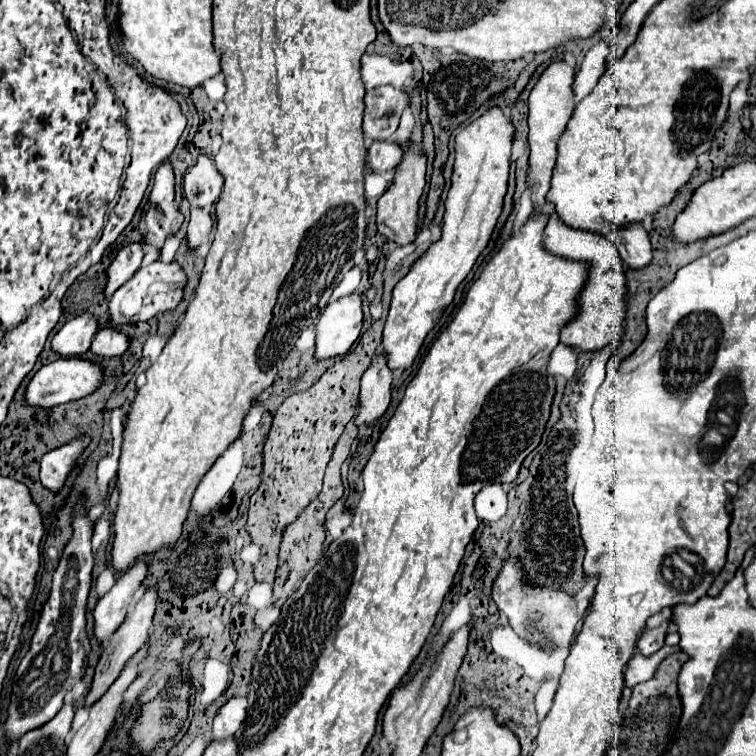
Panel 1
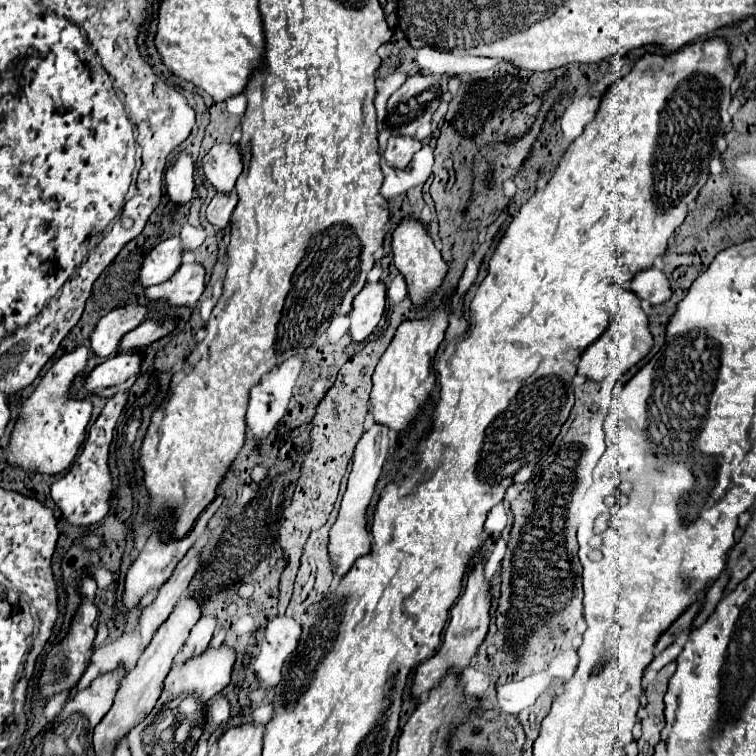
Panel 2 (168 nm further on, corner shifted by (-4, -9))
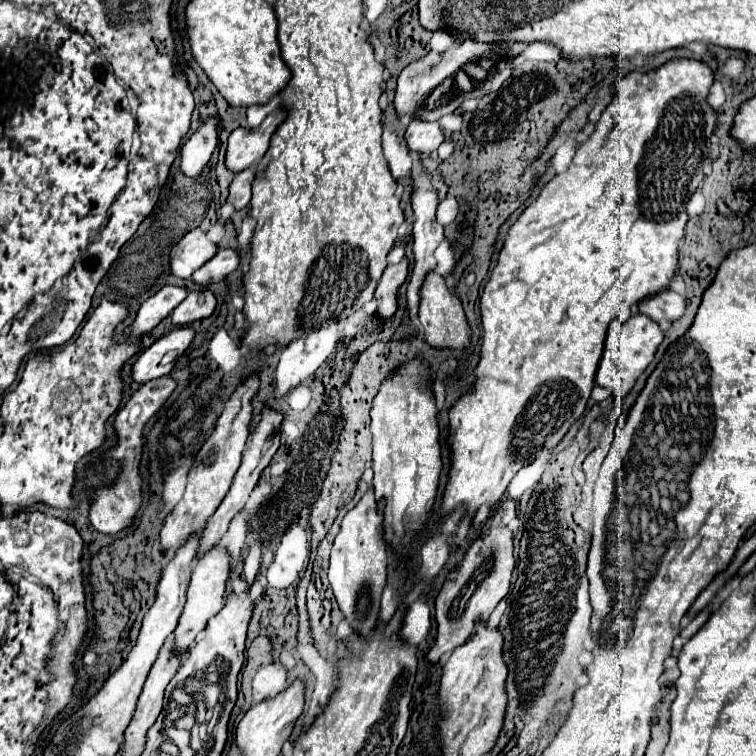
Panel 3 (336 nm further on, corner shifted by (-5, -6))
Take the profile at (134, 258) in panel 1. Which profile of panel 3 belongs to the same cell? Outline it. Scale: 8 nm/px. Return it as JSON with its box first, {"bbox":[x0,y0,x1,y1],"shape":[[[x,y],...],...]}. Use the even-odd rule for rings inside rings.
{"bbox":[170,229,216,279],"shape":[[[192,229],[172,247],[170,273],[188,279],[214,253],[216,253],[216,243],[208,241],[200,229]]]}

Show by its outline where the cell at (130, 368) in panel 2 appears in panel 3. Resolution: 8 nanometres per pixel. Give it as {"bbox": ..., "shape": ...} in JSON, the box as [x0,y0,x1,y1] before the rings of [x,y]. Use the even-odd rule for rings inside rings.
{"bbox":[128,327,192,383],"shape":[[[176,327],[168,335],[156,339],[150,347],[136,353],[128,379],[132,383],[146,383],[152,379],[158,379],[162,375],[168,375],[174,367],[174,361],[178,353],[184,353],[188,345],[192,343],[192,329],[188,327]]]}

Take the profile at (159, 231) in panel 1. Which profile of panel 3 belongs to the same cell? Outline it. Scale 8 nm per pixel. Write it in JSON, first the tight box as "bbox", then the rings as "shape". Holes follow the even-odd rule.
{"bbox":[180,119,218,179],"shape":[[[208,119],[180,149],[180,171],[194,179],[198,177],[206,163],[210,161],[216,145],[218,145],[218,131],[216,131],[218,119]]]}

